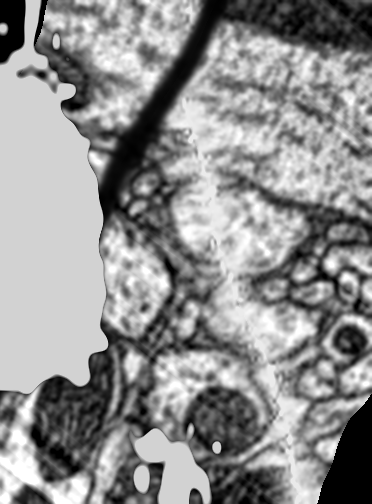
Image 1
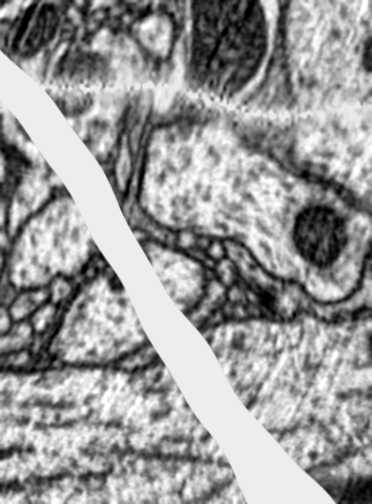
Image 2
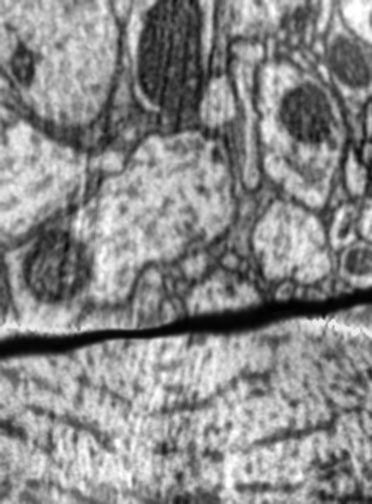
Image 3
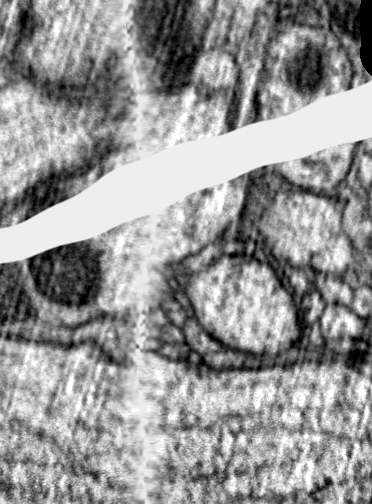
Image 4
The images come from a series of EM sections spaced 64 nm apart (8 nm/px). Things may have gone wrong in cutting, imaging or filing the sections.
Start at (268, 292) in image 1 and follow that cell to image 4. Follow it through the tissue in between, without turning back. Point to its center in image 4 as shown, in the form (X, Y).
(303, 280)

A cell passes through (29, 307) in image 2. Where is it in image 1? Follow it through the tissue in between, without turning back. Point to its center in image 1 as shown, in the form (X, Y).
(311, 294)

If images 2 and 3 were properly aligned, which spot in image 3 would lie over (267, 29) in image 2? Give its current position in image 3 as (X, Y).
(136, 54)

